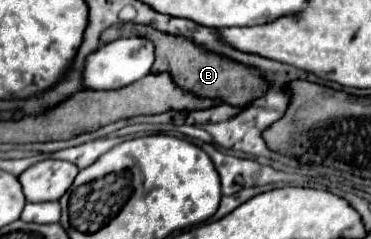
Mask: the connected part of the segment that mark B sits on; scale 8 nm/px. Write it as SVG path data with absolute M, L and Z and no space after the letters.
M118 23L118 25L112 25L110 29L104 29L102 31L102 37L100 41L102 43L110 43L114 39L120 39L120 37L144 37L148 41L154 43L156 47L156 61L152 65L152 73L170 73L174 83L188 91L188 93L194 93L196 97L206 97L206 99L220 99L222 103L228 103L232 107L242 107L242 105L248 105L252 99L260 97L262 95L262 77L258 71L246 67L246 65L240 65L236 61L230 61L230 59L222 59L220 55L214 55L214 53L206 53L202 47L194 45L190 39L184 39L184 37L174 37L174 35L166 35L150 25L136 25L136 23Z

